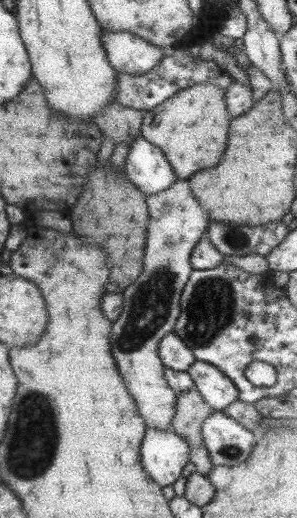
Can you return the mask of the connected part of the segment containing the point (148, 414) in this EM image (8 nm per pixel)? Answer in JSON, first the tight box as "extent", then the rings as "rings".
{"extent":[110,179,208,430],"rings":[[[176,179],[167,189],[146,196],[145,203],[148,209],[148,227],[142,269],[138,277],[122,291],[122,310],[119,317],[112,322],[110,333],[110,353],[115,361],[117,371],[123,379],[125,389],[133,397],[137,405],[137,413],[145,421],[146,427],[153,429],[169,430],[171,415],[175,413],[175,397],[165,378],[163,378],[164,365],[159,360],[157,349],[163,335],[173,331],[177,317],[180,313],[179,300],[189,273],[193,270],[189,263],[191,251],[200,241],[201,234],[208,227],[207,213],[203,206],[197,203],[197,199],[191,195],[188,179]]]}

